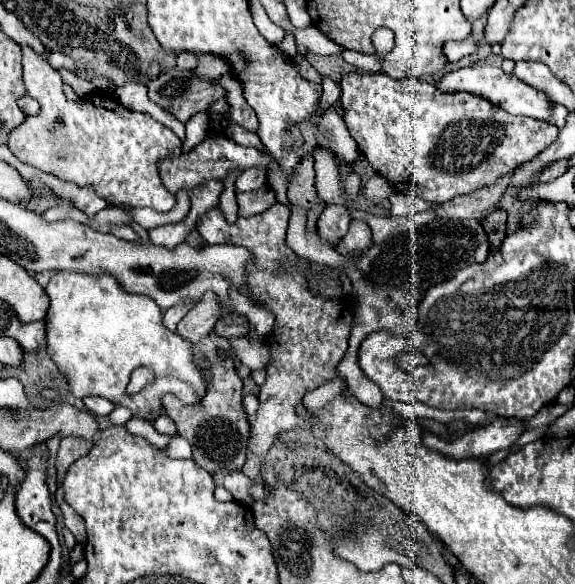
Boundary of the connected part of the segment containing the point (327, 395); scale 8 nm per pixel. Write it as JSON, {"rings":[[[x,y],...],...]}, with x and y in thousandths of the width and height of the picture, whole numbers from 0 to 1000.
{"rings":[[[593,649],[572,652],[572,656],[558,659],[555,666],[534,673],[530,683],[527,683],[527,690],[530,690],[534,700],[558,700],[558,697],[562,697],[565,690],[572,690],[586,673],[593,673],[593,666],[597,666],[597,652],[593,652]]]}

